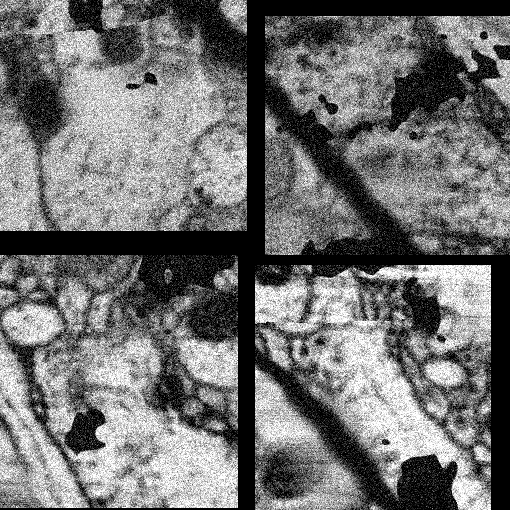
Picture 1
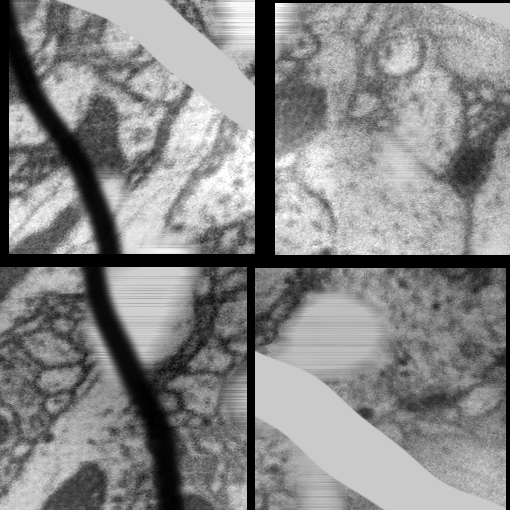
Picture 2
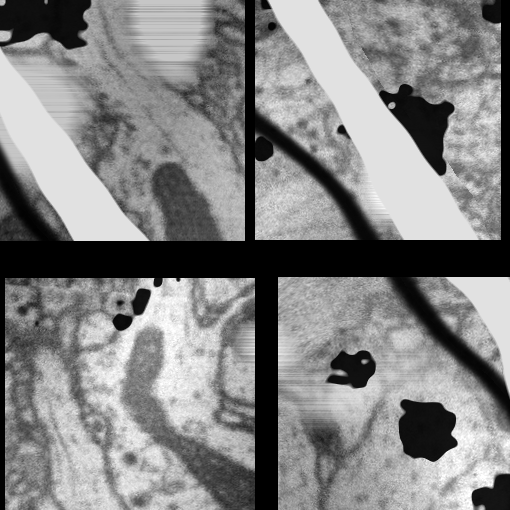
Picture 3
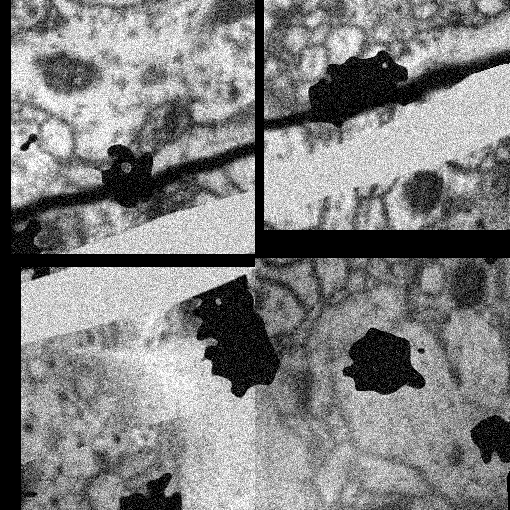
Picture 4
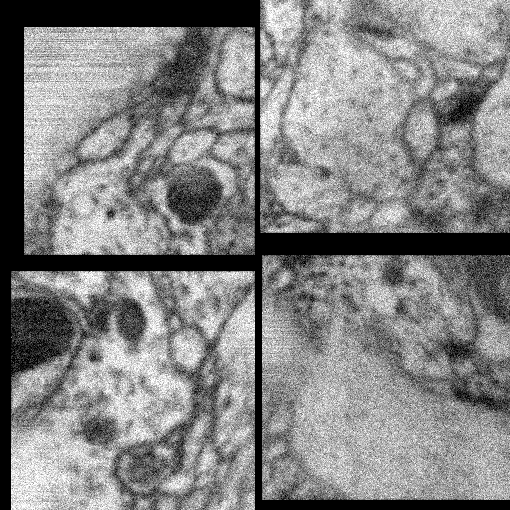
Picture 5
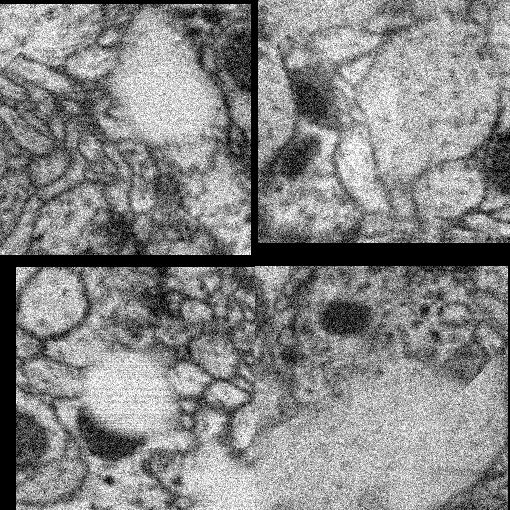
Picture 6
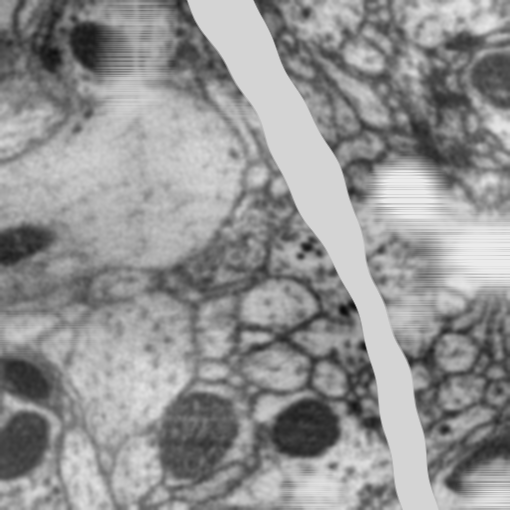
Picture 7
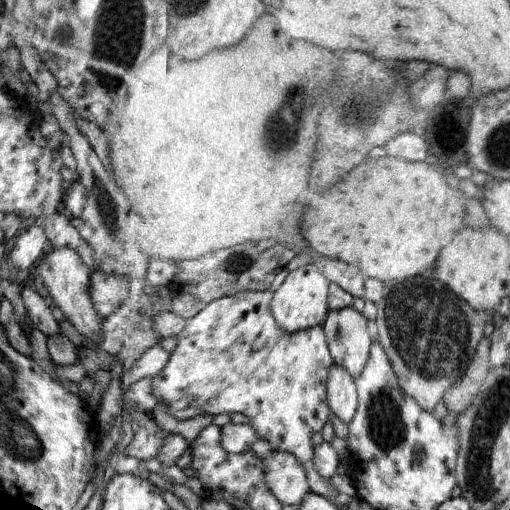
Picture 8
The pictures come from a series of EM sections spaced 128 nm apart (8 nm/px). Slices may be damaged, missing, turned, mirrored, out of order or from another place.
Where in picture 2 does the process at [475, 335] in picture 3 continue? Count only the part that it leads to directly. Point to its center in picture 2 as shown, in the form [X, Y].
[237, 311]

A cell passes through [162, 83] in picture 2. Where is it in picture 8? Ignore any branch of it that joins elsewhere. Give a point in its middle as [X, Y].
[26, 250]

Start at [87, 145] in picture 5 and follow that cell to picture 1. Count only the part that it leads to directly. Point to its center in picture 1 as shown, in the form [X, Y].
[448, 373]

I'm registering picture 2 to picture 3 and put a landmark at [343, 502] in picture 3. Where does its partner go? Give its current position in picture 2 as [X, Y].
[441, 228]

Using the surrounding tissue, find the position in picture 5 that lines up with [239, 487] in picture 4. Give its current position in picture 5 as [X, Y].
[476, 471]

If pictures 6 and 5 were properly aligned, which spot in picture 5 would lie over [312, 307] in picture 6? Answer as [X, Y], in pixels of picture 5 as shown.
[418, 260]

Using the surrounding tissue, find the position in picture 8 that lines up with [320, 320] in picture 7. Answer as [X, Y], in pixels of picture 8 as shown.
[296, 341]

